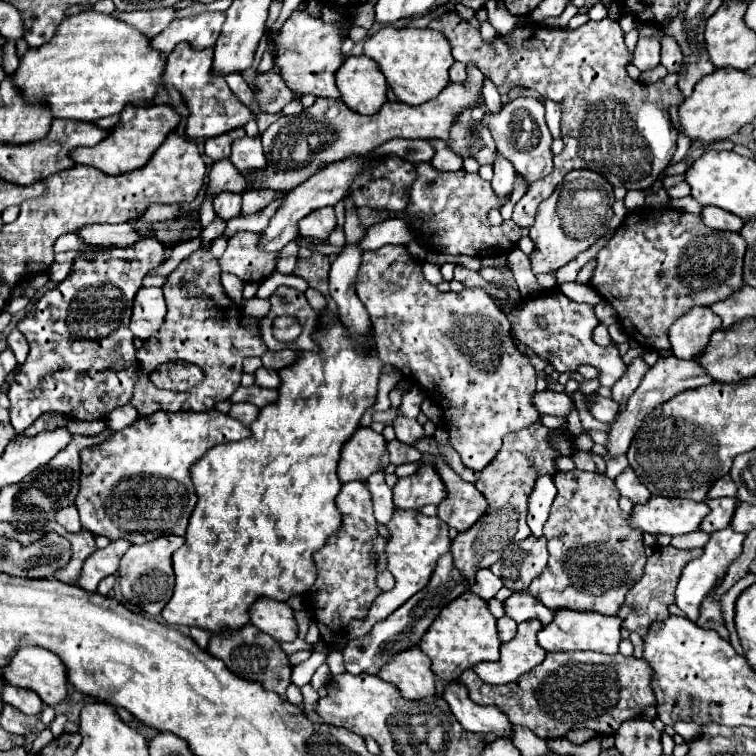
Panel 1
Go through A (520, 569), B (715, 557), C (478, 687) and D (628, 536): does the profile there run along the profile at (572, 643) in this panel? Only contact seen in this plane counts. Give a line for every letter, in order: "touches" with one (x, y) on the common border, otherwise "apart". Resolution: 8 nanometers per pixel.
A: apart
B: apart
C: touches (583, 650)
D: touches (586, 612)

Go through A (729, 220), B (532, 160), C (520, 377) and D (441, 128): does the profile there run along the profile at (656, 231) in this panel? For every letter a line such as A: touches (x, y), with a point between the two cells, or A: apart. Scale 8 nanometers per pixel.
A: touches (715, 228)
B: apart
C: apart
D: apart

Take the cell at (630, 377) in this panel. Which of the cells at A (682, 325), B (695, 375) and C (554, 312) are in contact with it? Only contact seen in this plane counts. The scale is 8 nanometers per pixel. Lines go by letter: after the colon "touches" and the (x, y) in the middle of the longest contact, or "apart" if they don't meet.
A: apart
B: touches (639, 384)
C: touches (620, 377)

